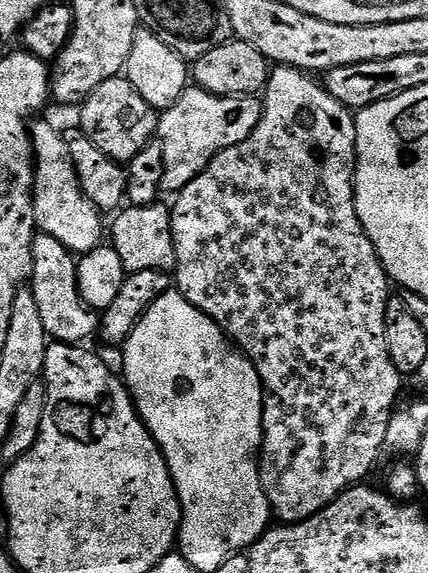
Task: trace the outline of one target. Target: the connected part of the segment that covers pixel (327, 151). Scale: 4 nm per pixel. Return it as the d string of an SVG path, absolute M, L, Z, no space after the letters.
M275 65L266 81L260 124L240 144L220 152L188 184L178 191L172 202L172 240L176 248L176 289L204 316L211 318L227 338L241 350L256 368L264 391L264 412L262 413L262 449L258 471L264 492L270 501L273 517L282 524L293 524L311 518L320 512L333 498L339 498L345 490L359 485L362 478L374 466L378 450L385 447L388 424L394 415L398 402L398 389L404 382L403 375L392 364L388 356L388 340L384 332L386 304L392 297L391 283L386 269L378 258L372 240L364 232L358 219L354 203L354 163L356 155L355 115L340 100L336 100L317 77L305 70L295 70L292 66Z

